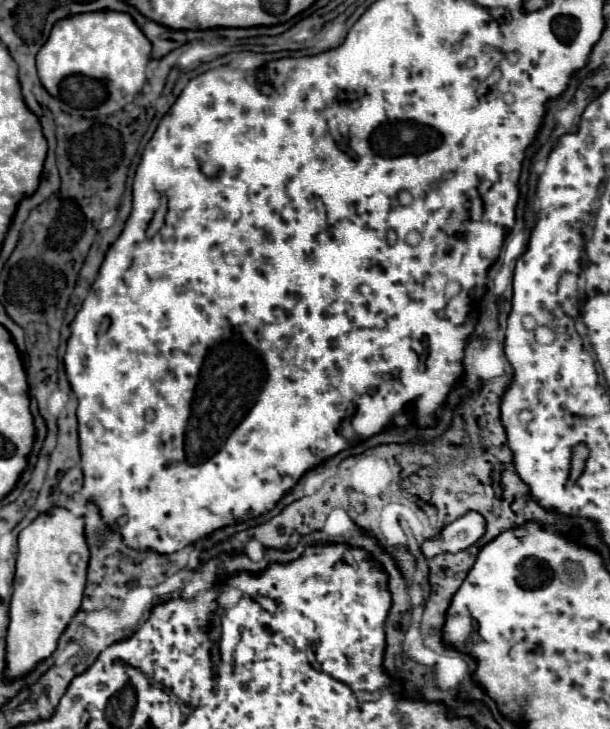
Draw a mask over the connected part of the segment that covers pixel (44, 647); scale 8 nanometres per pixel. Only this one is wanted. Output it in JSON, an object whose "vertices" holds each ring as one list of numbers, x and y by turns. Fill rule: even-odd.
{"vertices":[[51,507,19,533,17,571,9,611,11,623,7,631,7,679,27,675,39,661,55,651,59,635,81,607,87,565,89,545,83,515,75,515,63,507]]}

